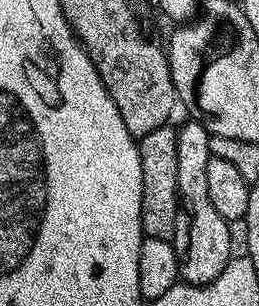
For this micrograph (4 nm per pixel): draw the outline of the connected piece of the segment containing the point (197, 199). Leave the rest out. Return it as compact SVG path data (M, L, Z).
M190 119L177 128L177 157L179 158L179 198L177 221L172 246L177 255L177 275L186 284L210 284L227 266L234 255L230 221L224 220L207 198L207 162L209 161L209 131L204 124Z

